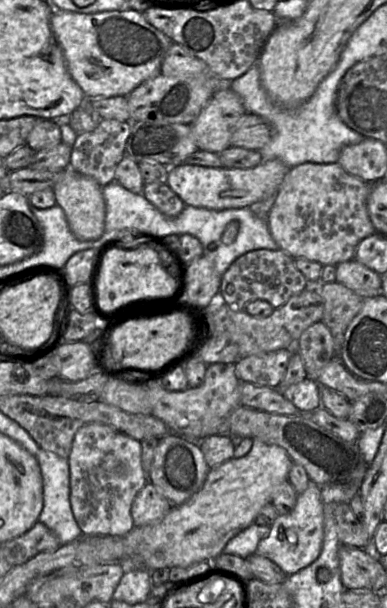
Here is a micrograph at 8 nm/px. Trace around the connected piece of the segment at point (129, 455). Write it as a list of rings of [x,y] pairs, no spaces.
[[[89,423],[75,433],[68,457],[70,472],[70,504],[83,535],[126,535],[135,526],[131,516],[132,502],[148,482],[141,465],[141,441],[102,423]]]

